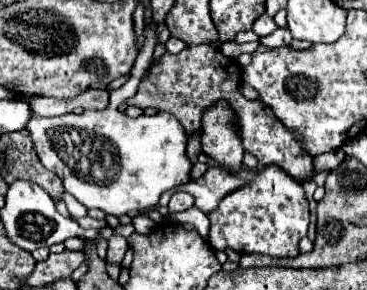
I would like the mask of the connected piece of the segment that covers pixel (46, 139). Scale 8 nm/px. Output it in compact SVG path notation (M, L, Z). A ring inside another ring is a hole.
M151 22L151 26L145 30L145 46L135 60L131 78L121 88L111 91L107 108L85 110L81 114L71 112L57 118L35 116L31 118L31 124L27 124L41 164L55 172L65 190L87 208L99 208L113 216L143 212L153 208L163 192L175 190L191 180L193 162L187 156L189 136L175 116L157 112L155 116L129 118L118 108L137 94L137 86L145 68L149 68L155 46L155 22ZM83 150L91 150L87 154L91 166L85 170Z

